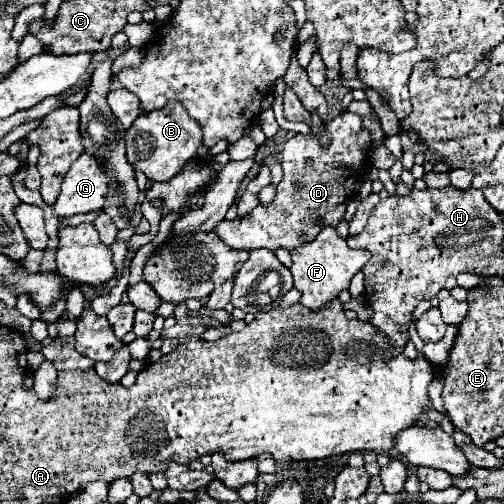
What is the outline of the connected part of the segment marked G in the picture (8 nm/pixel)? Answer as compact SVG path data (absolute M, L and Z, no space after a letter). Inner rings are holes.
M82 153L66 173L60 195L52 205L58 217L100 211L108 193L108 179L98 161Z

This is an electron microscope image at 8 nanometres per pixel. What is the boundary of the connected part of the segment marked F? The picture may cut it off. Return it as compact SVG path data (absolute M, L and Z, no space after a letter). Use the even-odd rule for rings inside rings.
M324 227L314 241L290 251L292 253L292 277L294 277L294 289L302 293L300 303L312 311L318 311L324 303L338 297L340 291L348 289L350 279L354 273L362 269L362 265L370 259L366 249L350 249L346 239L342 239L336 229Z

